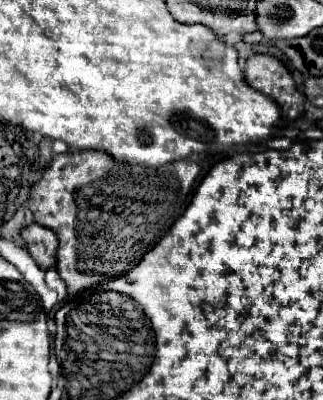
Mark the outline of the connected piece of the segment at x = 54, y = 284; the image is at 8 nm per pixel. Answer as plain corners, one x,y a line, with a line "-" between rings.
50,267
50,269
46,271
46,283
48,283
48,287
50,287
50,289
56,289
56,291
60,293
60,297
62,297
62,299
66,297
66,285
64,285
64,281
60,279
60,275
56,273
56,269
54,269
54,267

